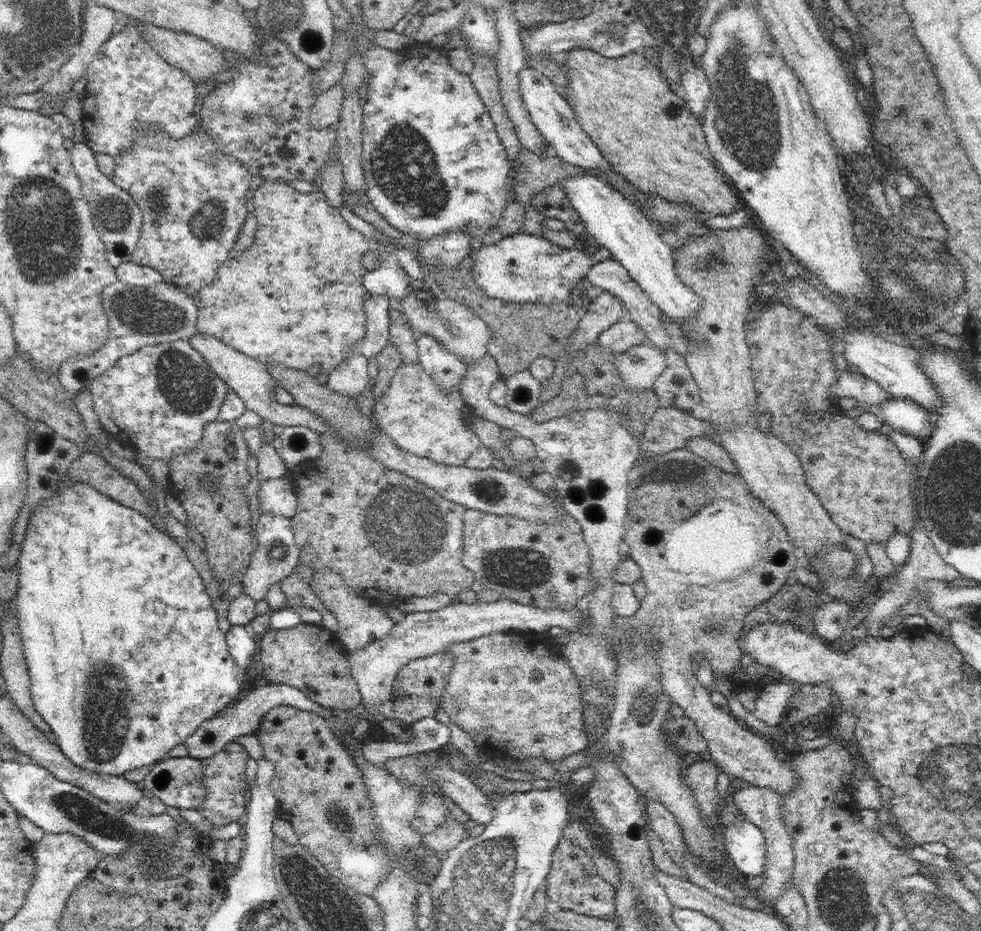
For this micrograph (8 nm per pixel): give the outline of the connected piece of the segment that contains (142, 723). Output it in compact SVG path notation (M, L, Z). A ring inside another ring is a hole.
M64 476L49 500L42 501L35 508L26 525L17 566L19 582L13 603L31 681L32 702L38 714L52 727L56 743L72 763L92 772L114 776L123 776L123 772L133 768L158 763L172 748L185 744L186 739L204 721L214 718L240 693L245 672L235 663L228 650L227 634L219 628L216 607L186 552L146 515L100 493L90 481L70 483Z

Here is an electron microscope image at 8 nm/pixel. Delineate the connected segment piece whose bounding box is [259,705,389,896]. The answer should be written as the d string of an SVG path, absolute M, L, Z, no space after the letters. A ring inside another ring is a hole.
M289 705L270 709L262 717L259 730L263 756L274 763L270 787L278 799L277 815L289 820L298 835L298 843L310 850L326 871L339 878L350 890L373 896L378 883L389 873L389 856L382 845L374 843L373 814L363 774L344 749L342 739L336 736L324 717Z

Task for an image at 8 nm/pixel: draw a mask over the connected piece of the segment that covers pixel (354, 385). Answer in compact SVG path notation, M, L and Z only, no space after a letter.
M355 351L348 353L329 374L326 384L330 389L357 401L360 393L369 384L367 359Z

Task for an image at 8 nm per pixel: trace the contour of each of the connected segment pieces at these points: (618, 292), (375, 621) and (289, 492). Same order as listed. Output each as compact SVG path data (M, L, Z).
M609 258L608 260L598 262L598 264L594 264L594 266L588 270L586 278L590 280L592 286L596 287L596 291L608 291L623 302L626 315L646 331L647 342L658 345L658 347L664 350L668 347L672 347L676 353L680 353L683 358L686 358L686 354L690 352L690 346L685 345L679 327L674 326L673 328L667 328L661 321L660 307L655 305L646 293L642 292L640 285L636 284L636 281L632 279L626 268L624 268L618 260Z
M302 546L299 562L304 567L310 568L312 579L314 579L311 584L313 593L336 617L340 627L336 636L342 641L346 652L367 647L370 643L382 640L390 634L390 630L394 628L394 622L383 612L382 606L373 604L366 597L361 597L354 590L351 590L342 576L339 576L336 572L331 572L331 568L326 567L318 559L317 553L313 552L312 546Z
M289 475L260 481L260 488L255 493L260 514L276 514L292 518L297 509L297 496L293 480Z

